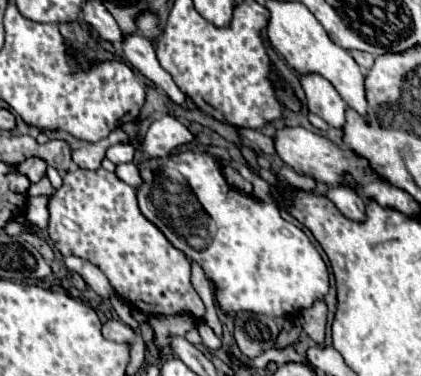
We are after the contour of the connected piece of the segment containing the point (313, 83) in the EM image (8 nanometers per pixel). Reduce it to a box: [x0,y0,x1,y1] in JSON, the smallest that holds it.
[300,73,346,129]

